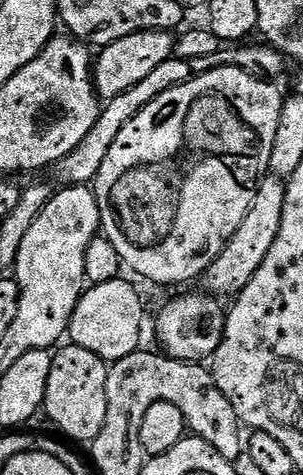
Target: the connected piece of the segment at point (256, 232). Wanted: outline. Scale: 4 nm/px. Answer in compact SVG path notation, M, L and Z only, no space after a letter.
M276 176L262 177L257 183L257 192L253 195L253 203L235 236L223 248L223 252L209 265L203 275L204 289L214 296L230 294L236 296L259 272L259 264L267 260L267 252L271 252L271 244L275 244L275 236L279 236L279 224L283 220L283 204L285 203L286 183Z

